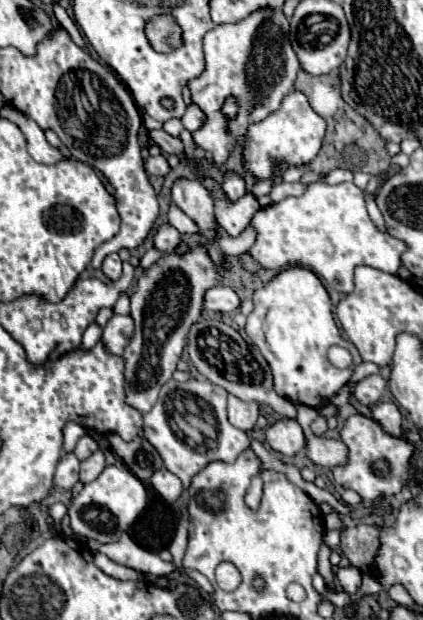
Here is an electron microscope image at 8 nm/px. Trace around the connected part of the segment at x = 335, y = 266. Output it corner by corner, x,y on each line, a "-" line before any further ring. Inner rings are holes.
312,183
300,197
288,197
280,203
260,209
250,225
258,231
250,255
266,269
284,269
302,265
312,269
338,293
354,289
352,275
358,265
370,265
384,273
396,275
400,255
406,245
388,233
380,233
368,217
364,193
354,183
324,185

